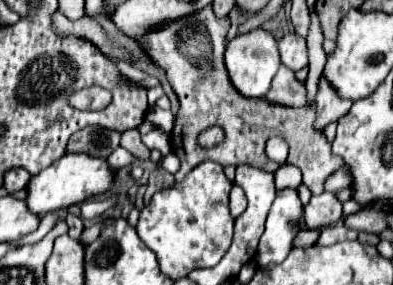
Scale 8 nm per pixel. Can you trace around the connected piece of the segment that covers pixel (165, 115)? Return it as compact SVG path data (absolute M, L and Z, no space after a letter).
M149 107L145 119L149 119L151 123L155 123L157 127L161 127L167 135L171 135L173 125L175 125L175 115L171 111L163 111L159 107Z

